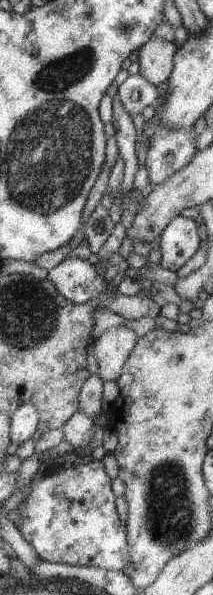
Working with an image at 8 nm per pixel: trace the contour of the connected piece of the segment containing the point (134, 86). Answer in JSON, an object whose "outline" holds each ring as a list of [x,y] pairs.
{"outline":[[[137,74],[130,75],[118,87],[117,97],[124,110],[134,118],[138,114],[142,114],[146,107],[155,105],[159,94],[156,86]]]}

